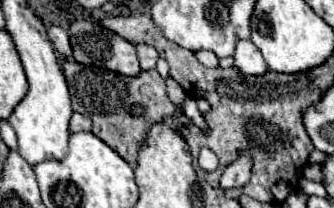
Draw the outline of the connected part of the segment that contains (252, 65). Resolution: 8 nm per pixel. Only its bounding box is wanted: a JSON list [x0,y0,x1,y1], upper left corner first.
[234,41,268,75]

